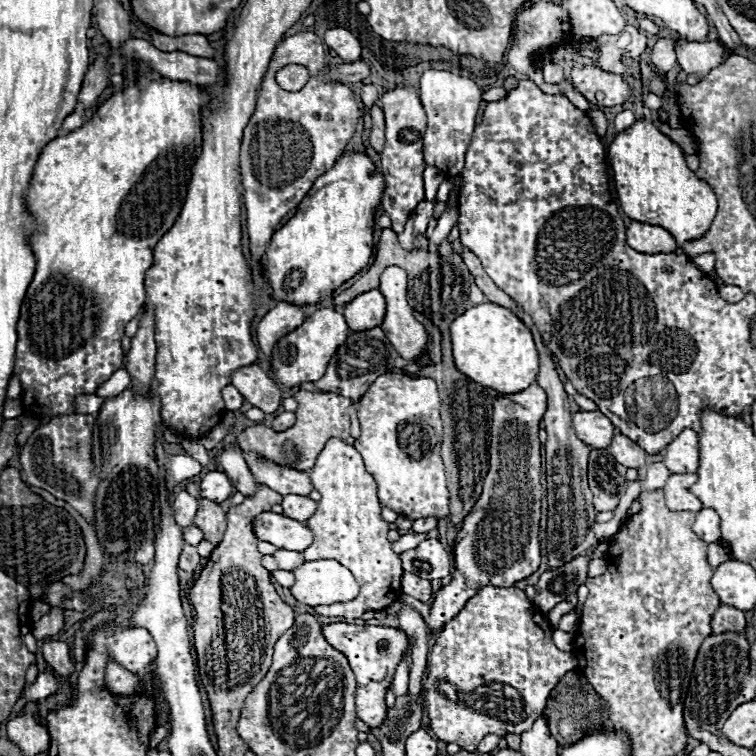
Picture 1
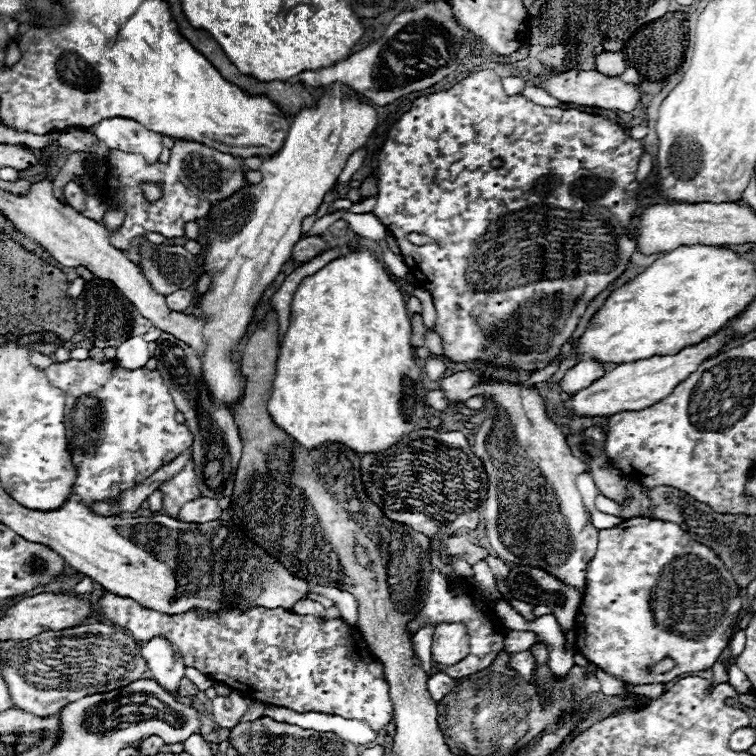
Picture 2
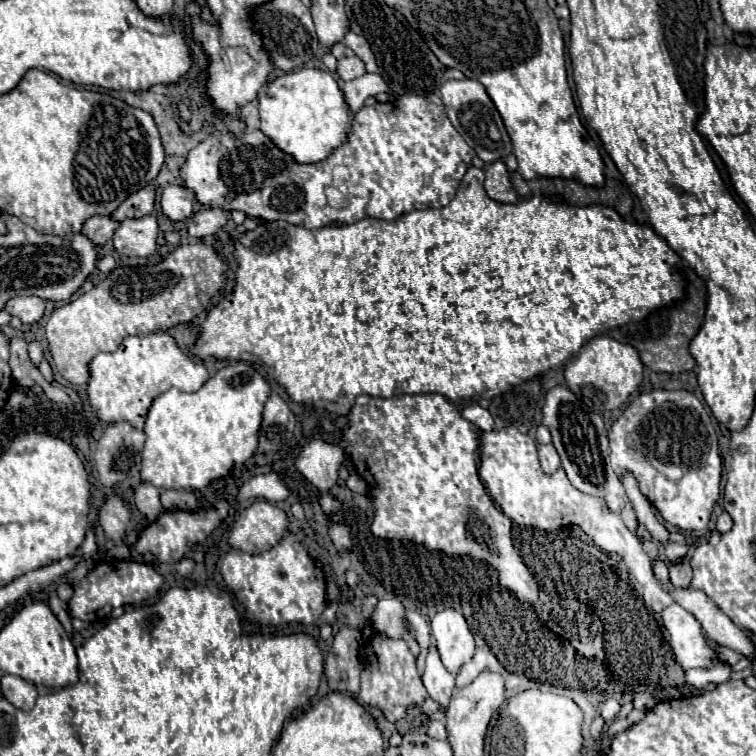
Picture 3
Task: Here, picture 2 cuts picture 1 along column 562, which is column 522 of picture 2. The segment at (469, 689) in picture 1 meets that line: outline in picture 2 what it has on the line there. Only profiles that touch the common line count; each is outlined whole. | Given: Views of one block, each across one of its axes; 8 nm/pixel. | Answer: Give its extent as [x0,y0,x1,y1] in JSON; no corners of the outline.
[508,650,536,680]

